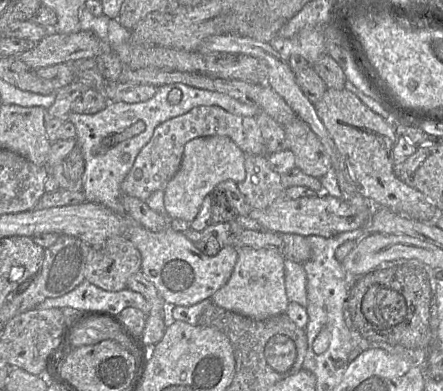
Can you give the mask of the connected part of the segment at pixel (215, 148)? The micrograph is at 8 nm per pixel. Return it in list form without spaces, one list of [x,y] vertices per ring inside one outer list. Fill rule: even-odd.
[[[227,136],[198,137],[184,145],[182,160],[177,173],[164,189],[163,202],[167,214],[176,225],[190,225],[196,218],[204,198],[225,180],[242,182],[246,177],[245,153]]]

